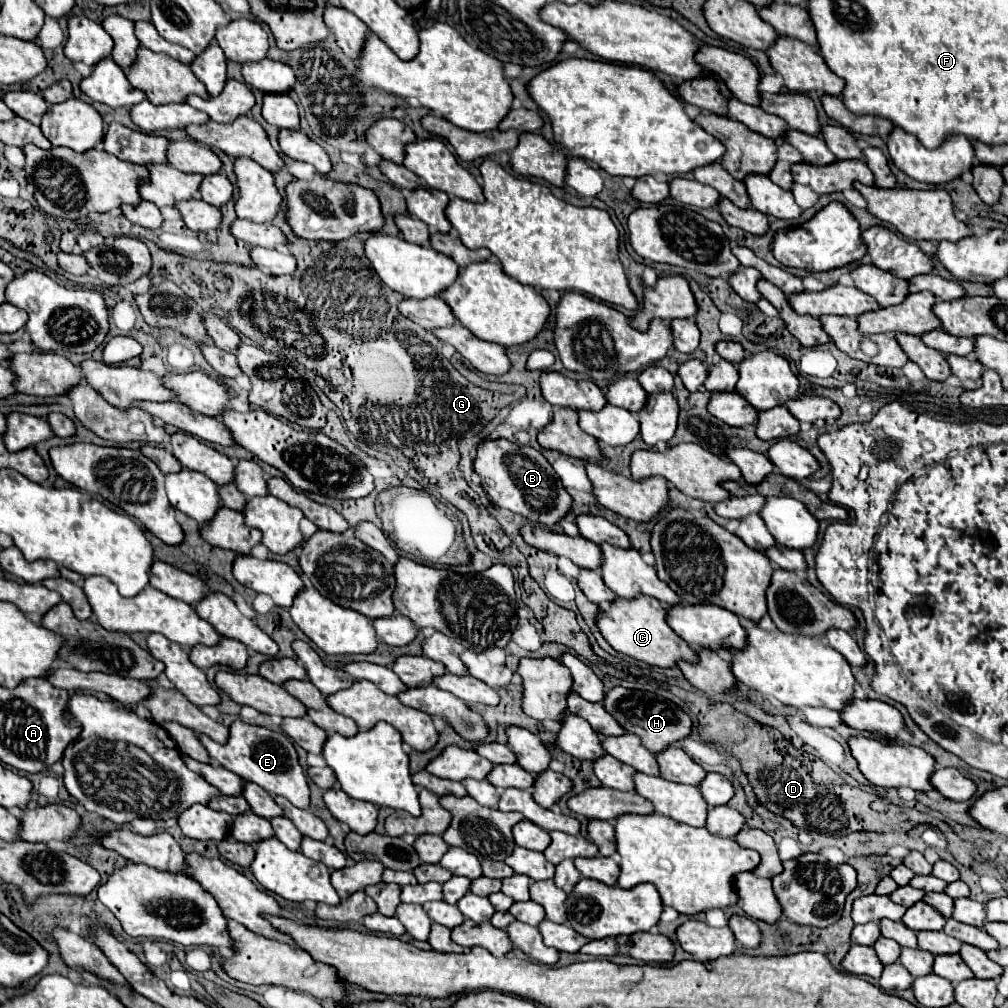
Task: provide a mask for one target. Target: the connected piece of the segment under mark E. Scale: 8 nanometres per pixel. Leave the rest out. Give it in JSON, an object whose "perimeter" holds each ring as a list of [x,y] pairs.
{"perimeter":[[[235,720],[229,728],[229,740],[227,744],[217,744],[205,734],[199,734],[199,742],[205,746],[205,750],[211,756],[211,762],[235,772],[247,782],[255,782],[261,788],[265,788],[269,794],[281,794],[285,796],[293,806],[307,808],[309,806],[309,786],[303,774],[303,768],[299,766],[297,752],[293,748],[293,742],[283,732],[273,732],[269,728],[253,726],[243,720]]]}

